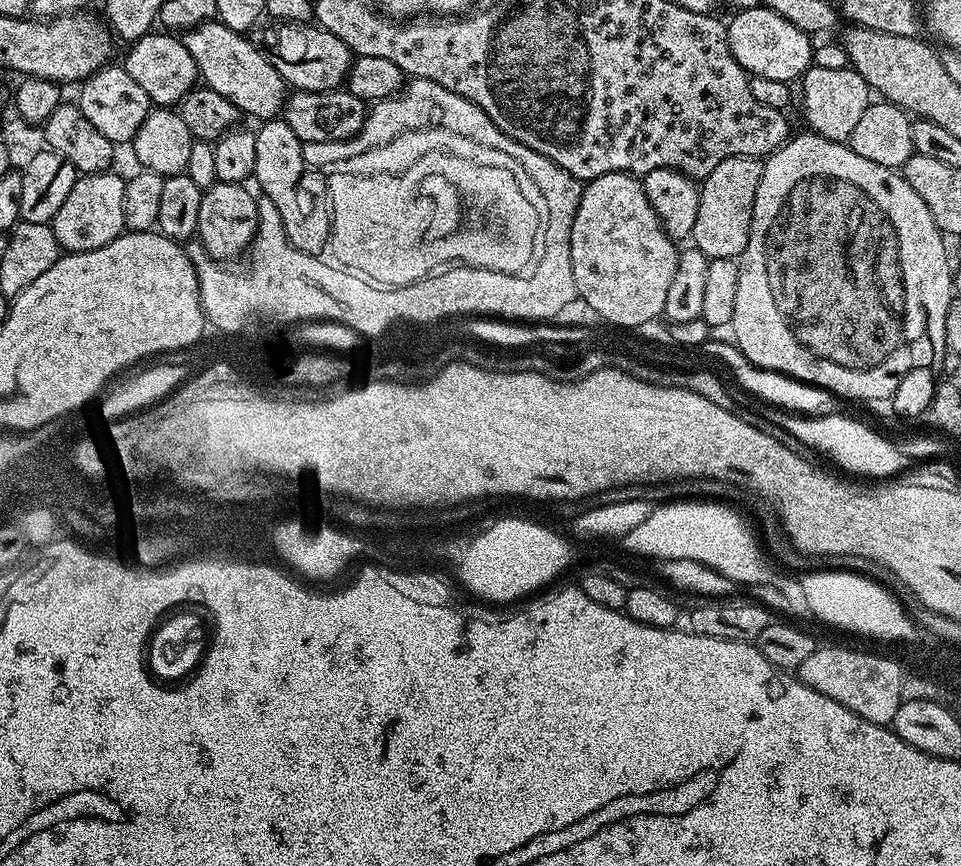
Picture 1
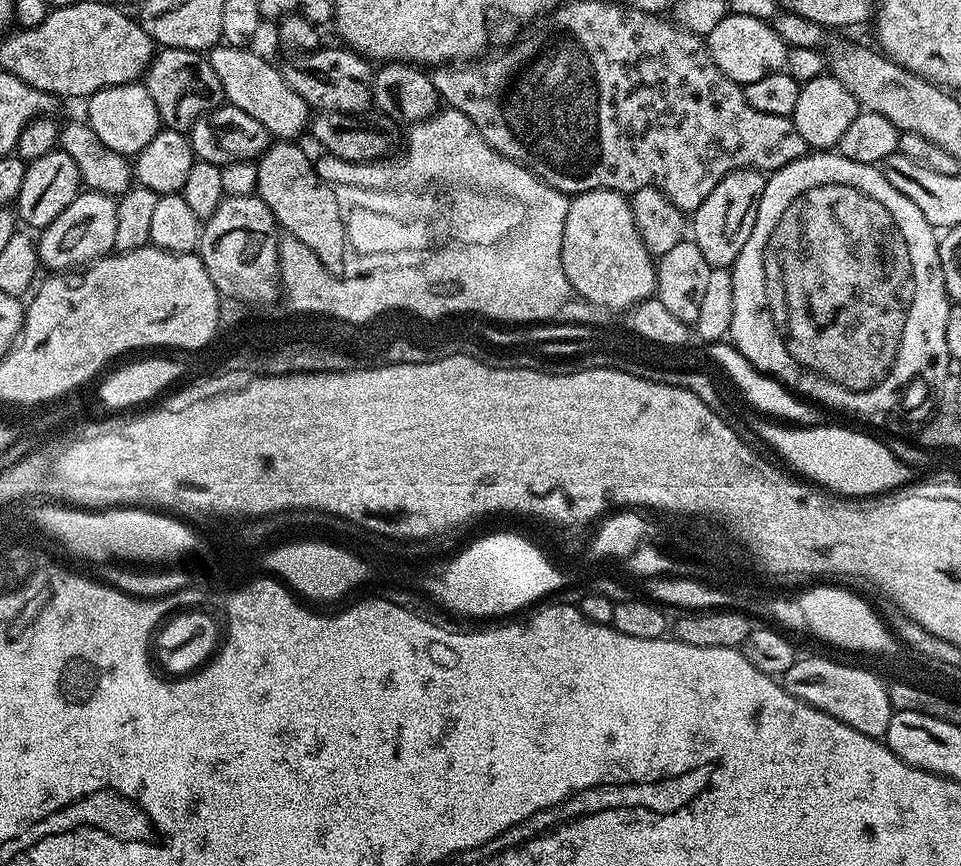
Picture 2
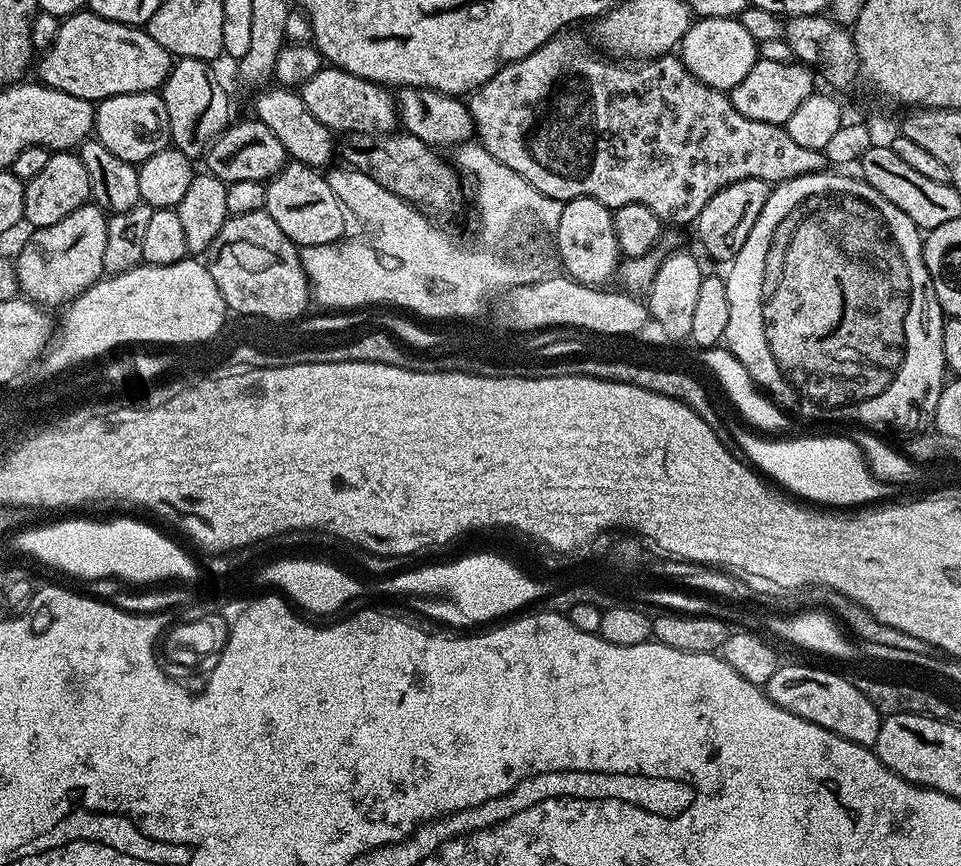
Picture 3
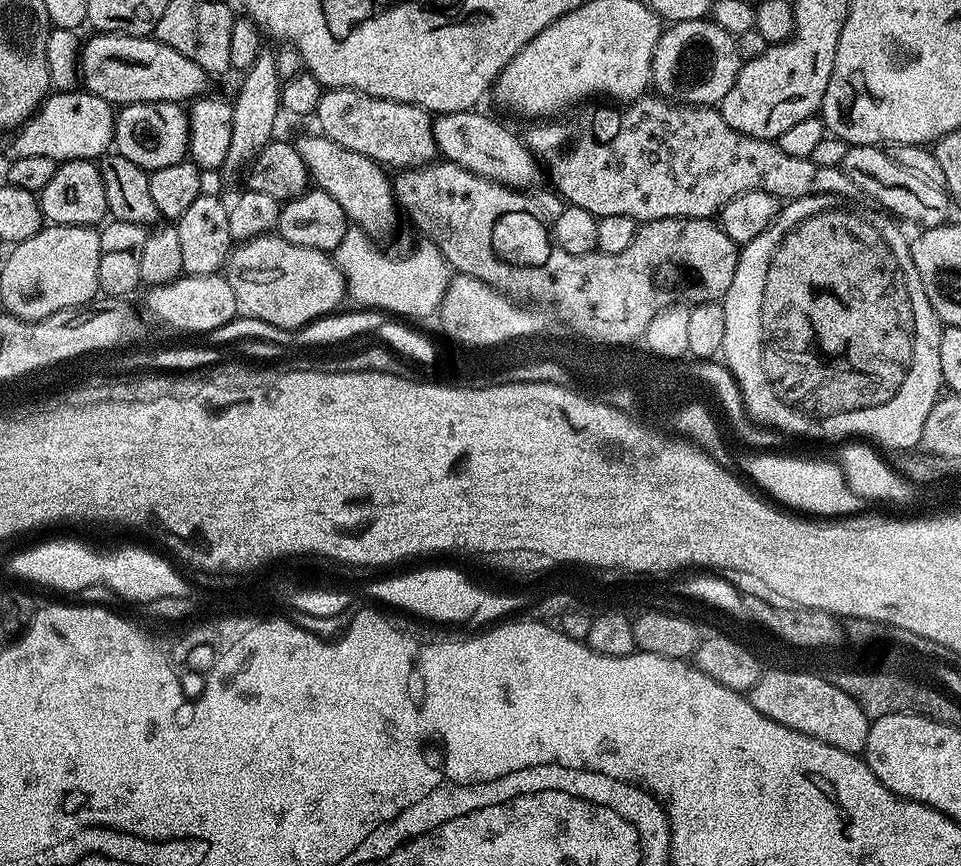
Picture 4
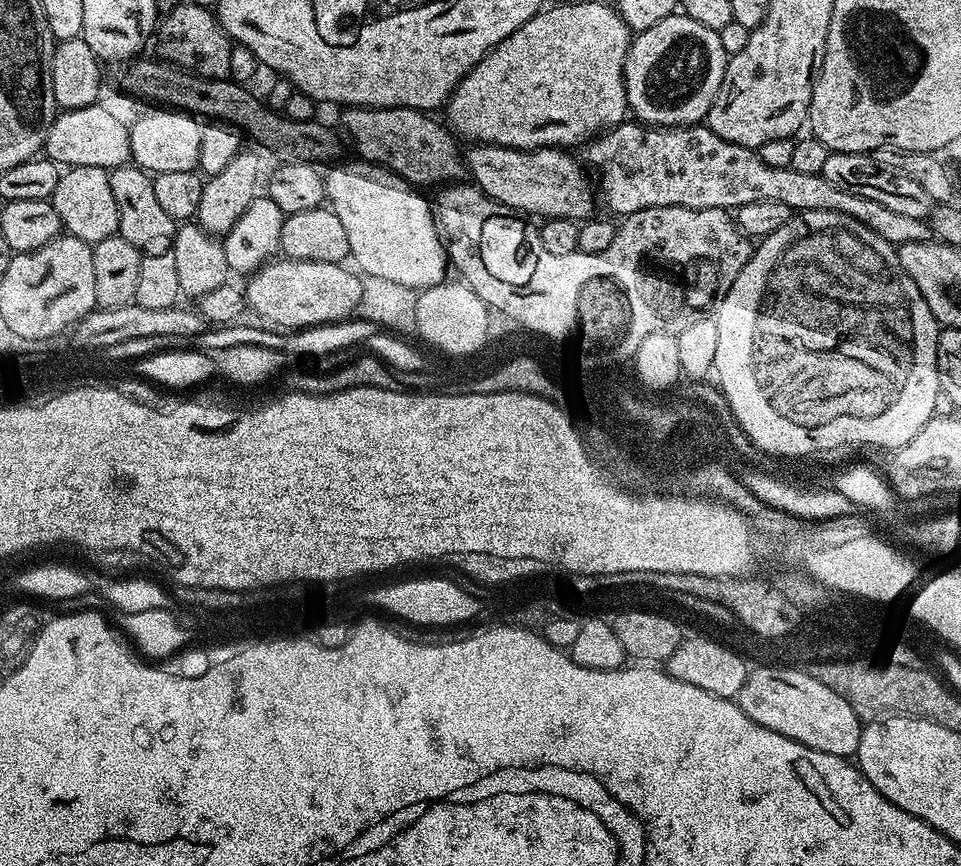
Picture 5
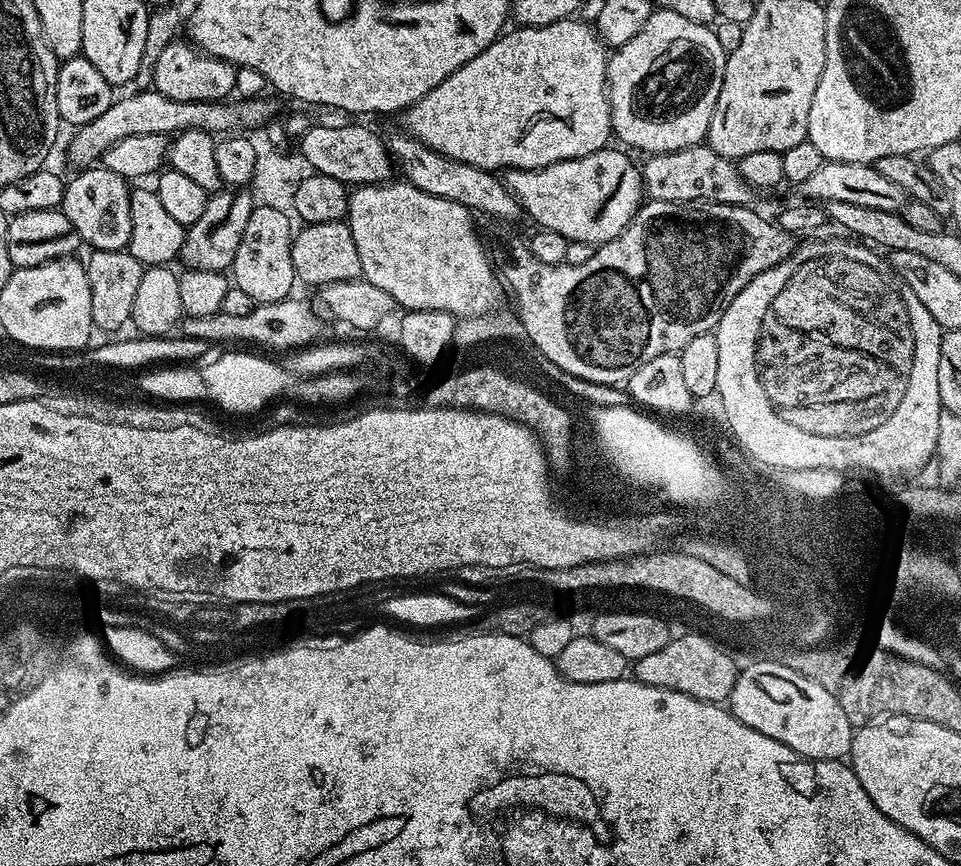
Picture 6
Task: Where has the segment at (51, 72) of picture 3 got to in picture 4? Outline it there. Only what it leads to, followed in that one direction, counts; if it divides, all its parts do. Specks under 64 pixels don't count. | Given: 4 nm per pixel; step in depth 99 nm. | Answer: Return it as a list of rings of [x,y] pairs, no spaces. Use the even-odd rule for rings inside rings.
[[[96,32],[83,41],[78,76],[83,87],[98,94],[108,104],[123,106],[134,102],[191,102],[209,91],[210,74],[190,62],[186,54],[170,50],[162,41],[146,36],[127,36],[113,32]]]

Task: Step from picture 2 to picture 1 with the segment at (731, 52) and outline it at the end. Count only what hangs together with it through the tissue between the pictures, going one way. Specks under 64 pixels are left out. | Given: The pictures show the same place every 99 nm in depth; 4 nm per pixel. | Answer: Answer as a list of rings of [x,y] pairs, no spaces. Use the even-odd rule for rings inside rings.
[[[761,6],[742,10],[731,18],[733,20],[729,19],[726,24],[730,50],[749,77],[761,76],[778,78],[778,82],[795,82],[813,67],[813,37],[798,30],[798,26],[782,18],[782,14],[774,14],[774,10]]]

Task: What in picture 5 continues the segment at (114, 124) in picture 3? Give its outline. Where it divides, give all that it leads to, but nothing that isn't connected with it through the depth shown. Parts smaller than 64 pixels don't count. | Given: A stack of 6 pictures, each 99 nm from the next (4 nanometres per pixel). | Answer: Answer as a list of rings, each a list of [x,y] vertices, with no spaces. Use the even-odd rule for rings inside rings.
[[[164,106],[161,112],[148,112],[130,124],[130,148],[135,167],[149,174],[173,170],[197,171],[202,154],[202,124],[190,112]]]

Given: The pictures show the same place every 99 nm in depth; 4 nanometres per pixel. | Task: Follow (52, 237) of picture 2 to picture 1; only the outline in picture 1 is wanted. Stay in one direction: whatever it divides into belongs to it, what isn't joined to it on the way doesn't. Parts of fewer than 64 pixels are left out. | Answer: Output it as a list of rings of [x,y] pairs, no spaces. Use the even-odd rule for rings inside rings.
[[[116,170],[106,172],[90,172],[81,175],[74,182],[74,190],[66,194],[66,202],[51,220],[52,233],[65,253],[89,252],[98,250],[98,246],[106,246],[106,242],[114,242],[125,231],[122,218],[122,194],[125,177],[119,176]]]

